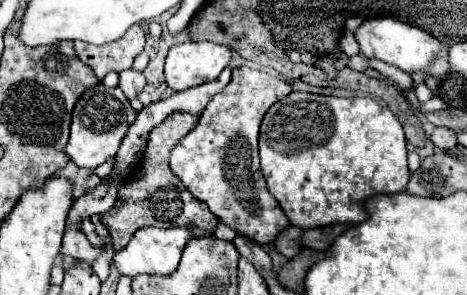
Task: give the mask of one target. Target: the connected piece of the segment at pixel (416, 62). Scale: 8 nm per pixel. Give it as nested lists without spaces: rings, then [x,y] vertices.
[[[381,17],[381,19],[367,19],[355,29],[355,39],[359,43],[359,49],[365,57],[375,57],[379,61],[385,61],[405,73],[413,71],[425,71],[437,51],[441,51],[441,43],[433,39],[429,33],[425,33],[419,27],[413,27],[409,23],[401,23],[393,17]]]

